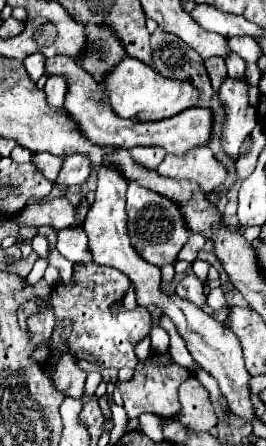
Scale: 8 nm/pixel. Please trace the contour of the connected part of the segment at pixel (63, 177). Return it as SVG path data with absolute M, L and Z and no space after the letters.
M71 154L63 160L63 168L55 180L55 184L59 186L75 186L75 184L83 184L91 172L91 164L89 158L81 156L81 154Z

